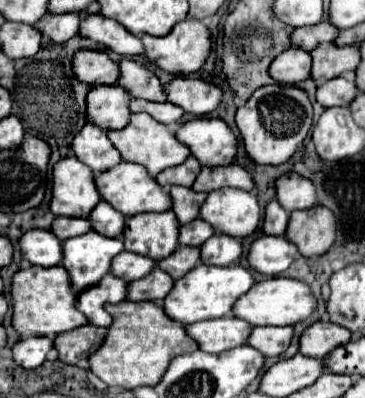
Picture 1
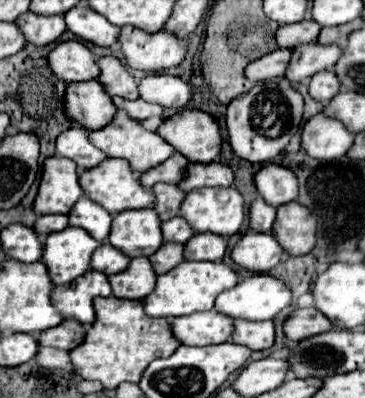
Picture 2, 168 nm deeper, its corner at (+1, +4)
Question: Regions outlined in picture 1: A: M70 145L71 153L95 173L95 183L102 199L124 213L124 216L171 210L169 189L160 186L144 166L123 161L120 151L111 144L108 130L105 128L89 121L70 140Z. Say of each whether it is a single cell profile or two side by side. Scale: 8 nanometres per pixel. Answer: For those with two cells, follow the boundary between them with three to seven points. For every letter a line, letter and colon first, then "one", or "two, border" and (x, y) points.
A: two, border (123, 161), (109, 167), (95, 175)

